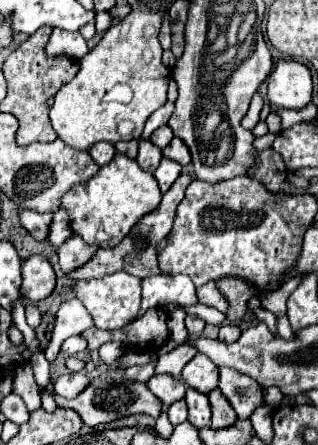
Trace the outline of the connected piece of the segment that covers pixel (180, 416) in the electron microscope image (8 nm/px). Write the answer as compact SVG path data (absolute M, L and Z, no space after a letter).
M178 400L174 404L168 406L168 418L172 422L172 426L188 420L188 410L186 410L186 402L184 400Z

